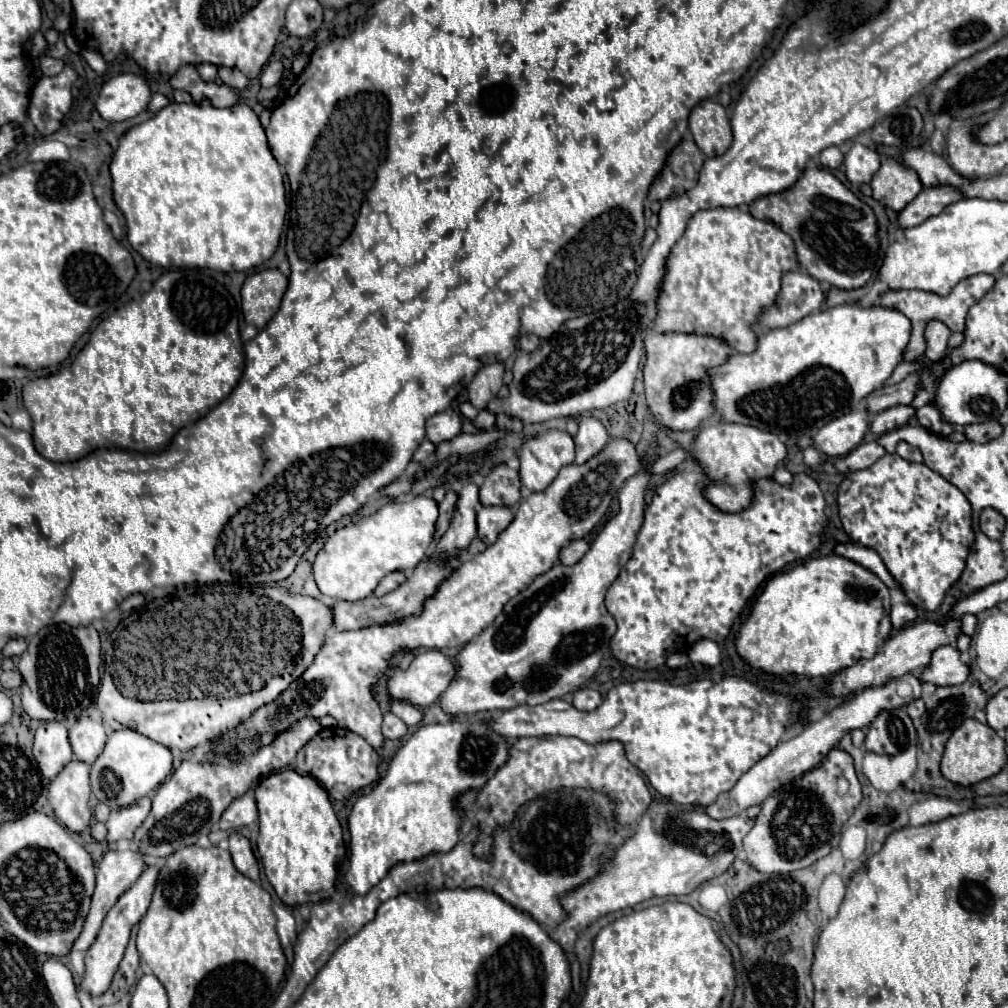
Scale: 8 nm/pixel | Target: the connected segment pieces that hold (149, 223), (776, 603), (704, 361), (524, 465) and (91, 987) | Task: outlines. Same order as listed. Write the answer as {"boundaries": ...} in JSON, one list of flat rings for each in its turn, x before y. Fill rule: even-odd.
{"boundaries":[[[203,99,199,103,169,103,163,107,159,113,155,113,151,119,147,119,141,125,131,127,121,139,119,147,113,153,111,165,109,165,109,175,111,175,111,185,113,185,113,201,119,207,119,211,125,217,127,223,127,239,131,247,143,255,149,263,159,265,159,267,203,267,203,269,213,269,213,271,247,271,263,261,267,261,273,251,279,245,281,229,285,223,285,213,287,213,287,201,285,201,285,185,283,185,283,175,279,169,279,163,271,155,267,147,267,137,265,131,259,123,259,117,245,105,237,103,235,107,213,107,209,99]],[[827,555,819,559,807,559,787,571,773,575,751,605,749,617,743,621,735,635,737,655,767,675,807,675,825,677,843,667,855,665,859,659,875,657,891,633,889,621,889,589,883,581,865,567,839,557]],[[655,333,643,341,647,359,643,365,643,383,647,403,659,423,675,431,695,429,705,417,713,413,711,383,707,377,709,367,725,363,731,349,709,335,693,333]],[[547,429,539,437,525,439,521,453,521,483,531,491,543,491,557,477,559,469,575,459,573,439,559,429]],[[147,865,145,871,139,875,139,879,117,899,117,903,113,905,113,909,107,913,107,919,103,921,103,927,95,939,95,943,89,947,87,957,85,957,85,979,81,983,81,989,87,989,91,995,101,995,103,991,107,991,107,987,111,985,113,973,117,971,119,961,123,959,127,941,129,941,129,933,131,927,135,923,139,923,139,919,147,913,155,885,157,885,157,877,159,877,159,867,155,865]]]}

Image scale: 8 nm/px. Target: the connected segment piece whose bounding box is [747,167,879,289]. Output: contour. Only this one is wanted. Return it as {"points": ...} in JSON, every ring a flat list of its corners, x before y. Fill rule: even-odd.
{"points":[[807,167,803,175,781,193,771,193,747,205,757,219,775,223,795,243,797,263,817,281,827,281,839,289,863,287,877,269,877,223,869,205,859,201,827,169]]}

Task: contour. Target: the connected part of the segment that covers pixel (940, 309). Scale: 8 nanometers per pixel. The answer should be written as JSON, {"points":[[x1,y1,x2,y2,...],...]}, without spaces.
{"points":[[979,274,971,279,963,279,963,283,957,283,953,287,953,291,947,297,939,297,939,295,927,295,927,291,887,291,881,295,879,303,881,307,891,307,901,311,909,321,911,321,911,339,909,345,903,353,903,361,905,363,913,363,917,361,925,349,927,349,927,341,925,341,925,327,929,321,937,319,941,323,945,323,951,331,963,331,965,329,965,317,967,311,977,303,995,284,995,278,989,274]]}

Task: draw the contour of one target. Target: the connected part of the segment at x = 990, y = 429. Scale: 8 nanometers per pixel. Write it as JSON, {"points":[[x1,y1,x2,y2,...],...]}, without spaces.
{"points":[[989,421,989,423,979,423,979,425,965,425,963,433,967,437,967,441,973,443,987,443,995,437,999,437,1003,431,1003,427,997,421]]}

